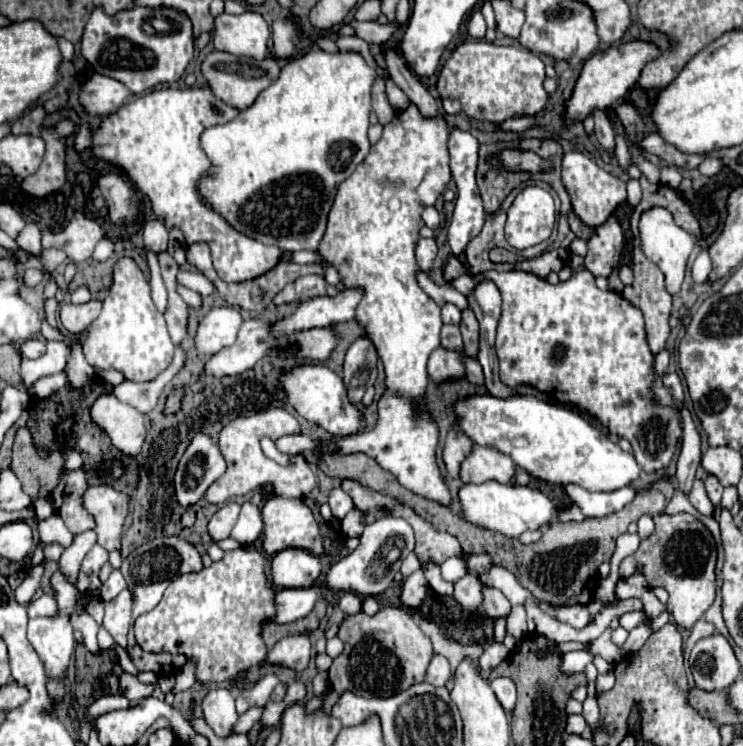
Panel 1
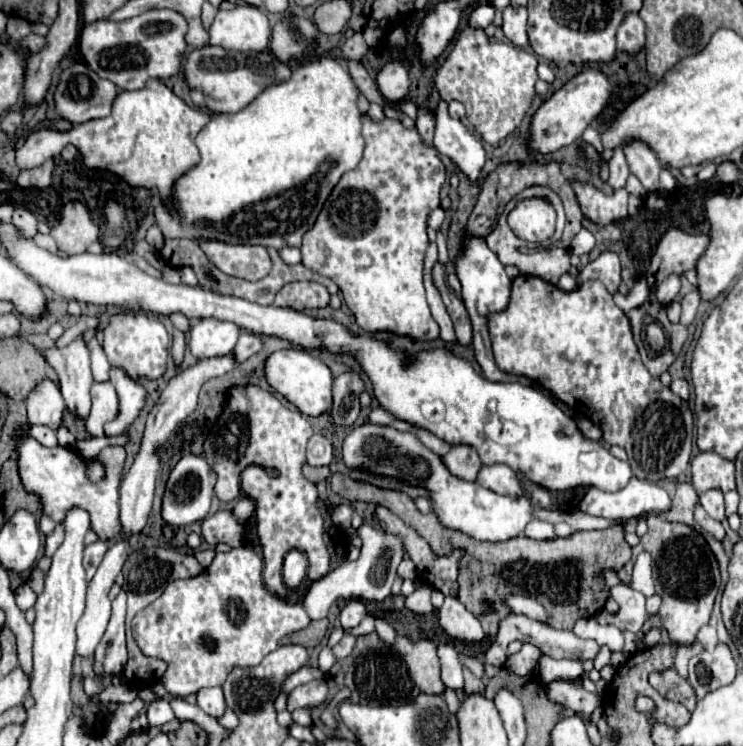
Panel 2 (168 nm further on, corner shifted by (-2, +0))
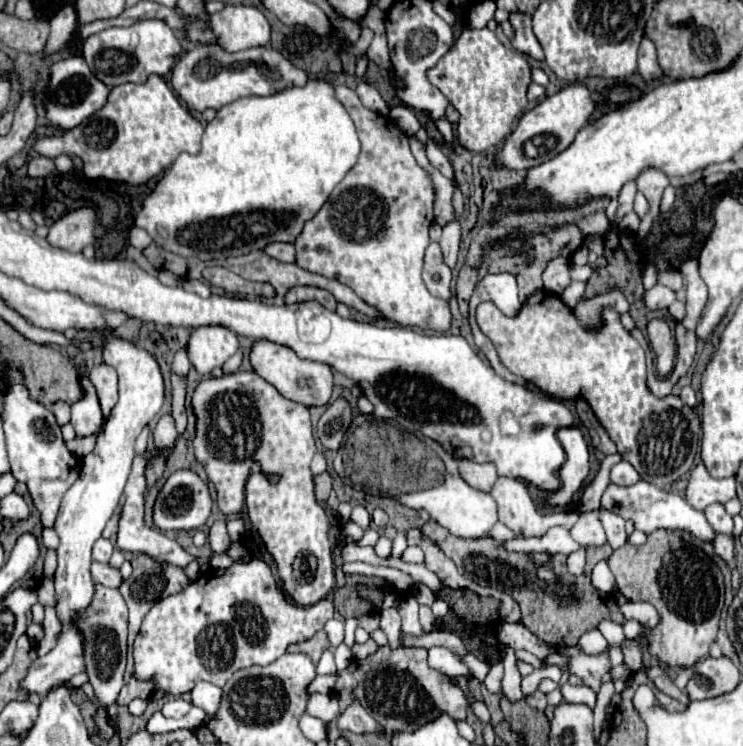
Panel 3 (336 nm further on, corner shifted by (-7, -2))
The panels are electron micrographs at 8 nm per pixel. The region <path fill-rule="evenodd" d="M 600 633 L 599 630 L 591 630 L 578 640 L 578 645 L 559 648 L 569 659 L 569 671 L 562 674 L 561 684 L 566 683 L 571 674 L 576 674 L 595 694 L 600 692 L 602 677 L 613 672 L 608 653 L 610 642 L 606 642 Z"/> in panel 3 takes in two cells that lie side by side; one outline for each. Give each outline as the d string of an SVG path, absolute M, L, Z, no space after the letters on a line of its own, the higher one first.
M591 630L586 632L578 640L578 648L581 652L588 656L601 655L609 649L609 643L606 638L600 634L599 630Z
M577 645L559 648L559 651L569 659L569 671L563 673L560 683L568 681L571 674L576 674L586 686L594 690L595 694L600 692L602 677L608 672L612 673L608 650L601 655L588 656L581 652Z

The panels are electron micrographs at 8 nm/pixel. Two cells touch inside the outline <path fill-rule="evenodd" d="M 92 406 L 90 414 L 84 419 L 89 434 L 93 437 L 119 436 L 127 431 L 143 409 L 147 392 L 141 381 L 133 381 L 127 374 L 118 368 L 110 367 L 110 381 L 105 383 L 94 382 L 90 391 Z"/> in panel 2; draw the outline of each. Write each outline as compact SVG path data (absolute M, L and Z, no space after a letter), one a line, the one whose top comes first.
M110 367L110 381L119 398L119 415L112 422L105 424L106 436L119 436L127 431L143 409L147 392L141 381L133 381L118 368Z
M111 381L94 382L90 391L92 406L90 414L84 419L89 434L93 437L105 436L104 427L119 415L119 398Z

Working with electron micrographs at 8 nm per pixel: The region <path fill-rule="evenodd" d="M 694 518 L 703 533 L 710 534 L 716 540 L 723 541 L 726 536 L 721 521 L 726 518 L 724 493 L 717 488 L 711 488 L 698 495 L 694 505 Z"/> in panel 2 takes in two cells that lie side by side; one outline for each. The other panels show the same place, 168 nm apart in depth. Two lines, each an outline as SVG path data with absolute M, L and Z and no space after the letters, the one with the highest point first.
M711 488L698 495L698 501L703 506L706 514L715 520L724 520L725 507L724 507L724 493L717 488Z
M696 501L694 505L694 518L699 523L703 533L712 535L718 541L723 541L723 538L726 536L726 531L723 529L724 527L721 525L721 521L715 520L709 514L706 514L699 501Z

